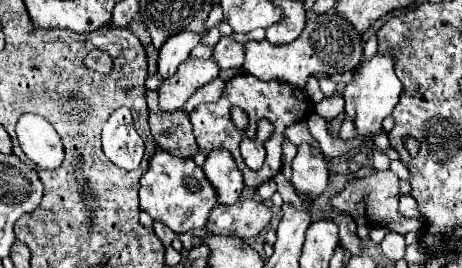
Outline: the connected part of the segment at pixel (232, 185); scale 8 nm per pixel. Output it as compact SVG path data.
M215 149L205 161L203 173L207 175L209 183L215 185L215 193L219 205L233 205L239 201L243 191L243 175L235 167L231 153L225 149Z

